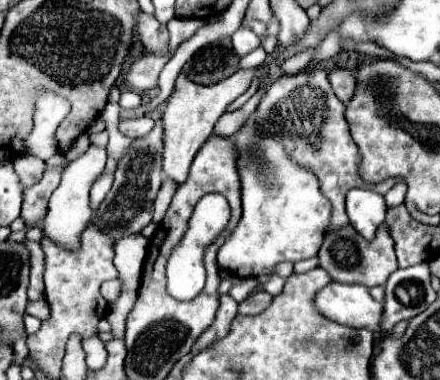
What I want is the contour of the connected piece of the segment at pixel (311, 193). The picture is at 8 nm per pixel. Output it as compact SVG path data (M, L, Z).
M246 121L240 127L240 131L230 137L236 147L236 165L240 171L242 219L236 231L232 231L230 239L218 251L218 265L238 277L268 275L274 271L278 263L284 261L296 263L314 257L322 245L324 231L328 229L330 213L332 213L332 205L322 195L318 179L312 173L312 169L300 167L296 161L292 161L292 157L284 151L284 145L278 139L272 139L272 135L268 135L268 139L260 139L260 135L268 135L268 133L260 131L260 127L256 127L254 121Z

